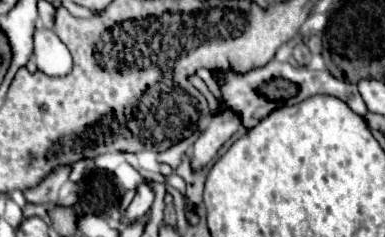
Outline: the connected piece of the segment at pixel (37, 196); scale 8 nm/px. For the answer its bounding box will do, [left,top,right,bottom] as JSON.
[25,167,69,205]

